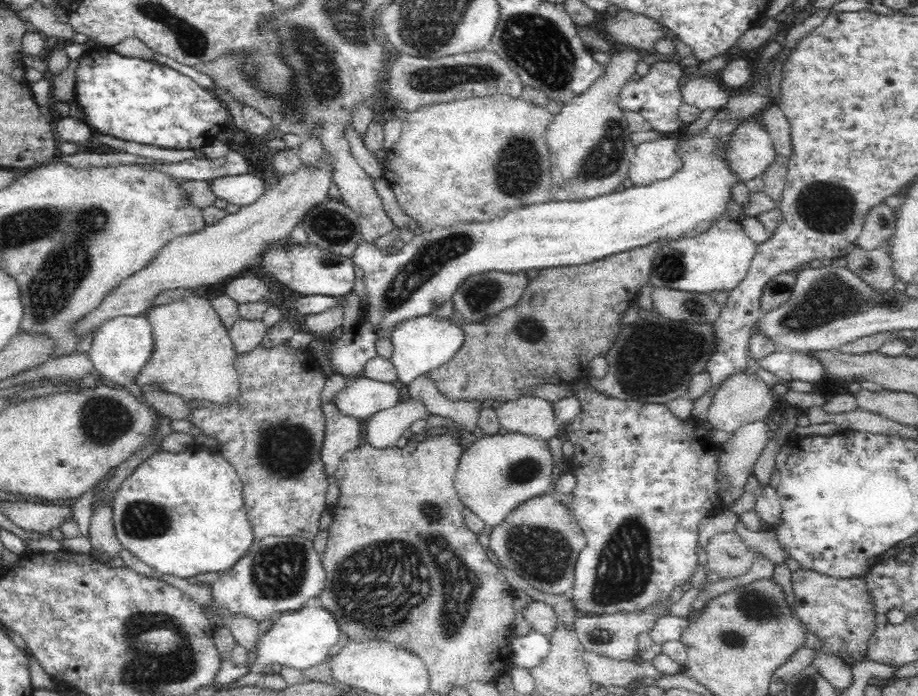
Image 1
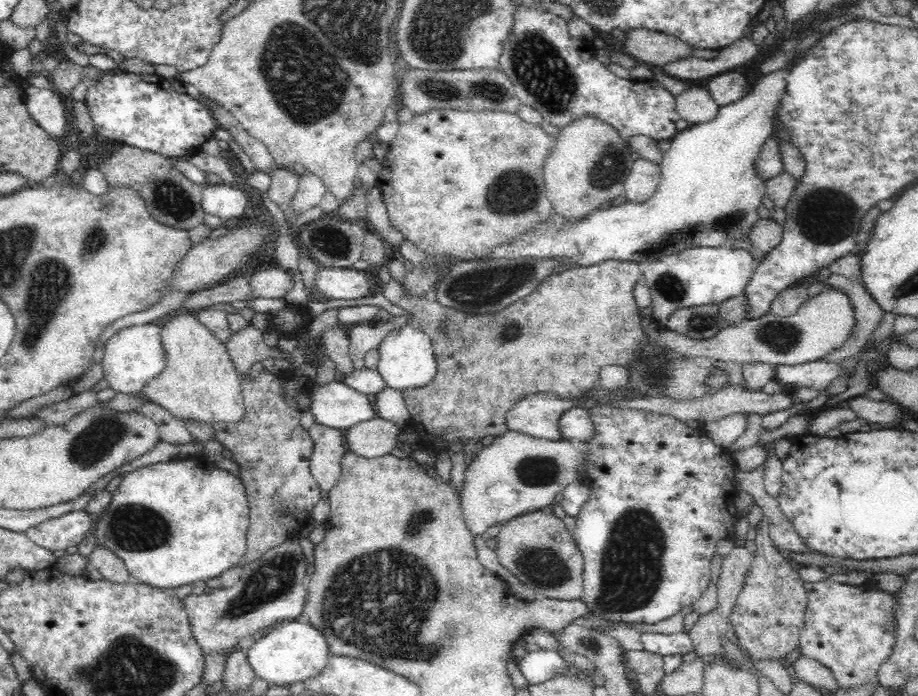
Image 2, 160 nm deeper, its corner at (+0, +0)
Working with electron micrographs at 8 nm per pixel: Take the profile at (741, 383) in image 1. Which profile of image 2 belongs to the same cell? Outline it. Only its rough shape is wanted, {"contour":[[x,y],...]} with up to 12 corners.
{"contour":[[746,411],[702,426],[720,447],[728,448],[748,430]]}

